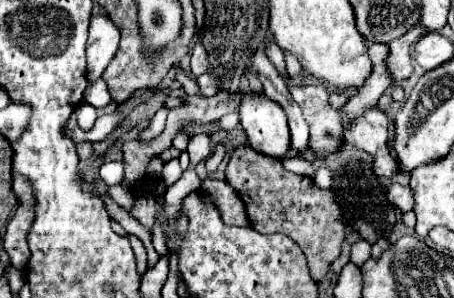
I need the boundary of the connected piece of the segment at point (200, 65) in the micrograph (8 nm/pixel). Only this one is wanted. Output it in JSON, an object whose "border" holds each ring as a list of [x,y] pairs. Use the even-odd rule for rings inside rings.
{"border":[[[200,38],[192,50],[192,60],[190,60],[190,70],[192,70],[192,76],[198,78],[202,76],[204,72],[208,72],[208,58],[204,58],[204,50],[200,46]]]}

